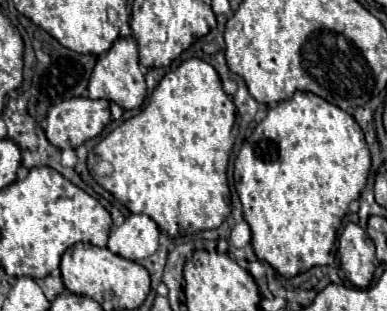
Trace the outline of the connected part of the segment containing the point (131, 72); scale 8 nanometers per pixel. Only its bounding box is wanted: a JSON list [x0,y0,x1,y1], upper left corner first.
[88,36,146,110]

